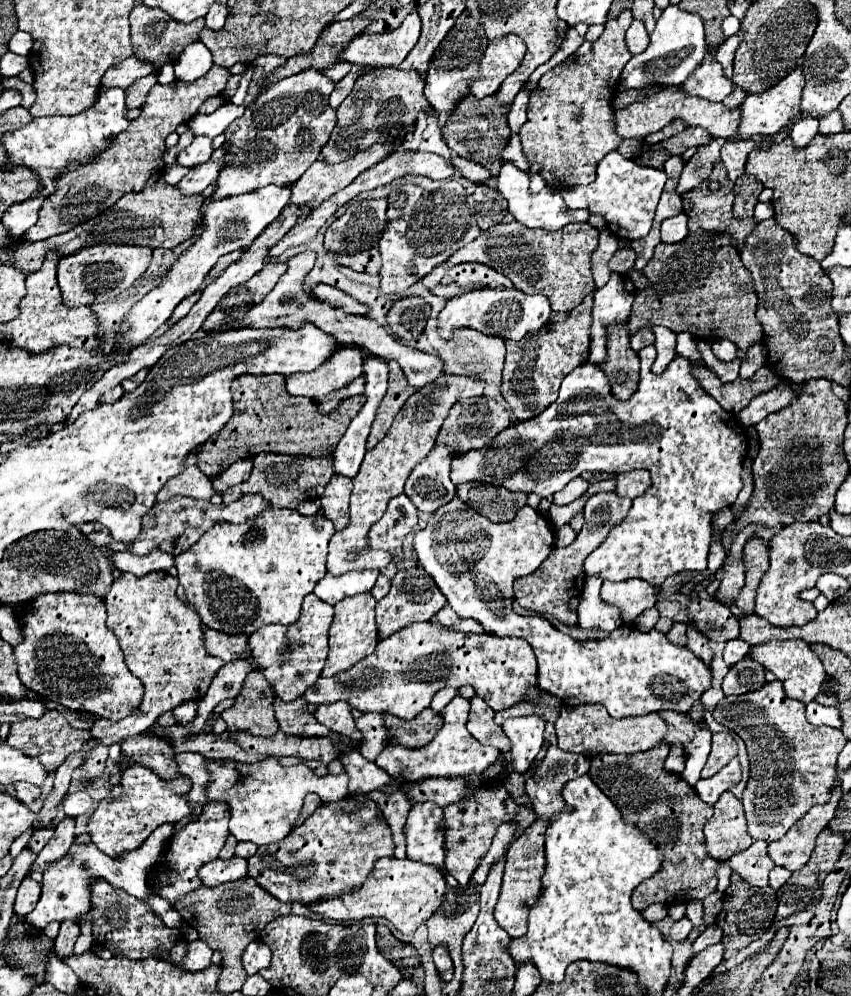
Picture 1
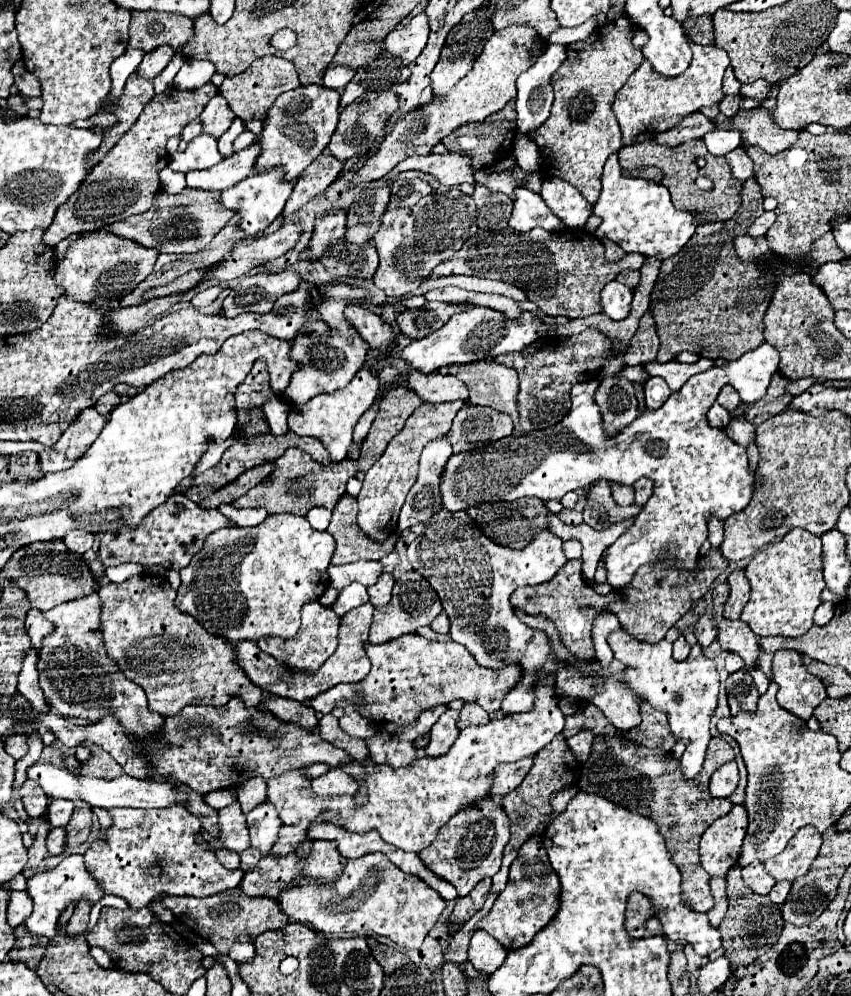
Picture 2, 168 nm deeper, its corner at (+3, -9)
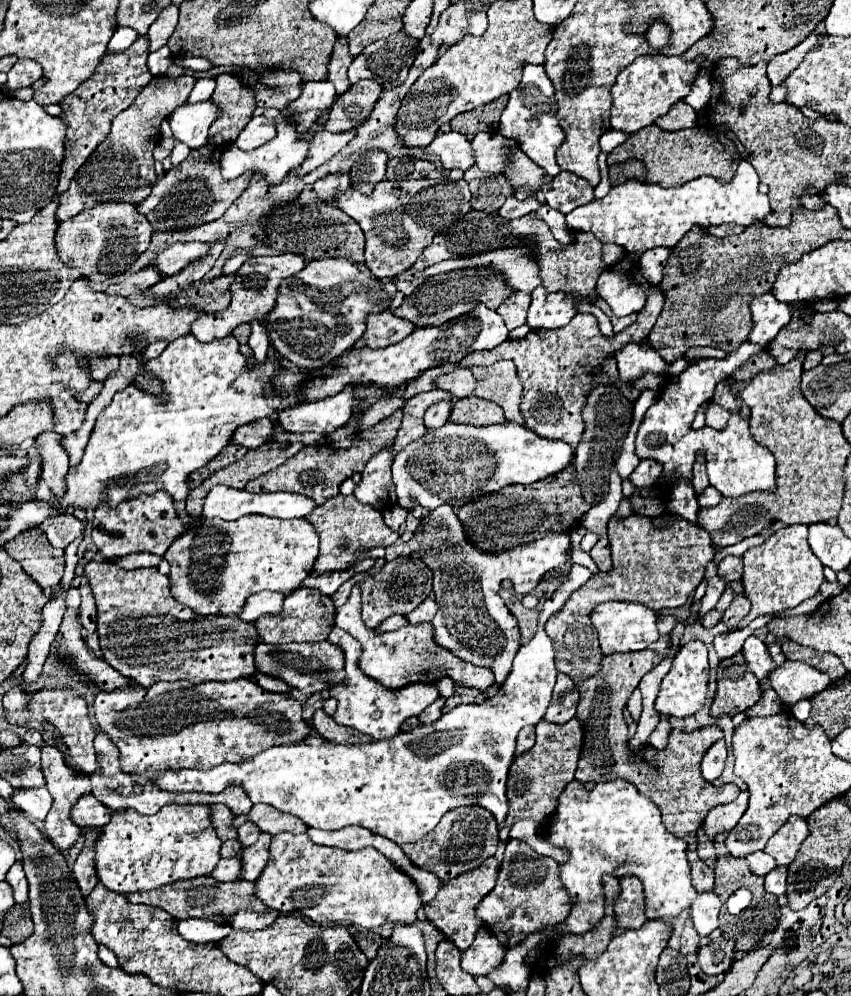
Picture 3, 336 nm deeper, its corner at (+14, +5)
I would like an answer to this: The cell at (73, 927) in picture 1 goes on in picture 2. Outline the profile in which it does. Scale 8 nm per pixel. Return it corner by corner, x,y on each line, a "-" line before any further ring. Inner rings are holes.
84,899
84,903
78,903
74,915
68,921
68,933
70,935
78,935
78,933
84,933
86,931
88,917
90,917
90,909
92,909
92,903
90,901

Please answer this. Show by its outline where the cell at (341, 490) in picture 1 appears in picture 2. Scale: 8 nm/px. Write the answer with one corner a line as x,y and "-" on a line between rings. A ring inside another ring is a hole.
344,495
332,511
332,521
328,527
328,533
336,539
332,565
344,565
358,559
380,561
396,547
398,541
396,535
384,539
384,543
376,543
374,539
368,539
368,535
364,535
364,531
360,531
356,523
356,511
358,511
358,503
350,495

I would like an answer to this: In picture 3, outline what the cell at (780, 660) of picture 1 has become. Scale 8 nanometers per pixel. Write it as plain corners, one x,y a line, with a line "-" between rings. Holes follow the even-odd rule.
785,661
775,667
769,675
769,685
781,697
785,705
795,705
801,699
809,699
815,693
823,691
829,685
829,677
825,673
801,663
801,661

